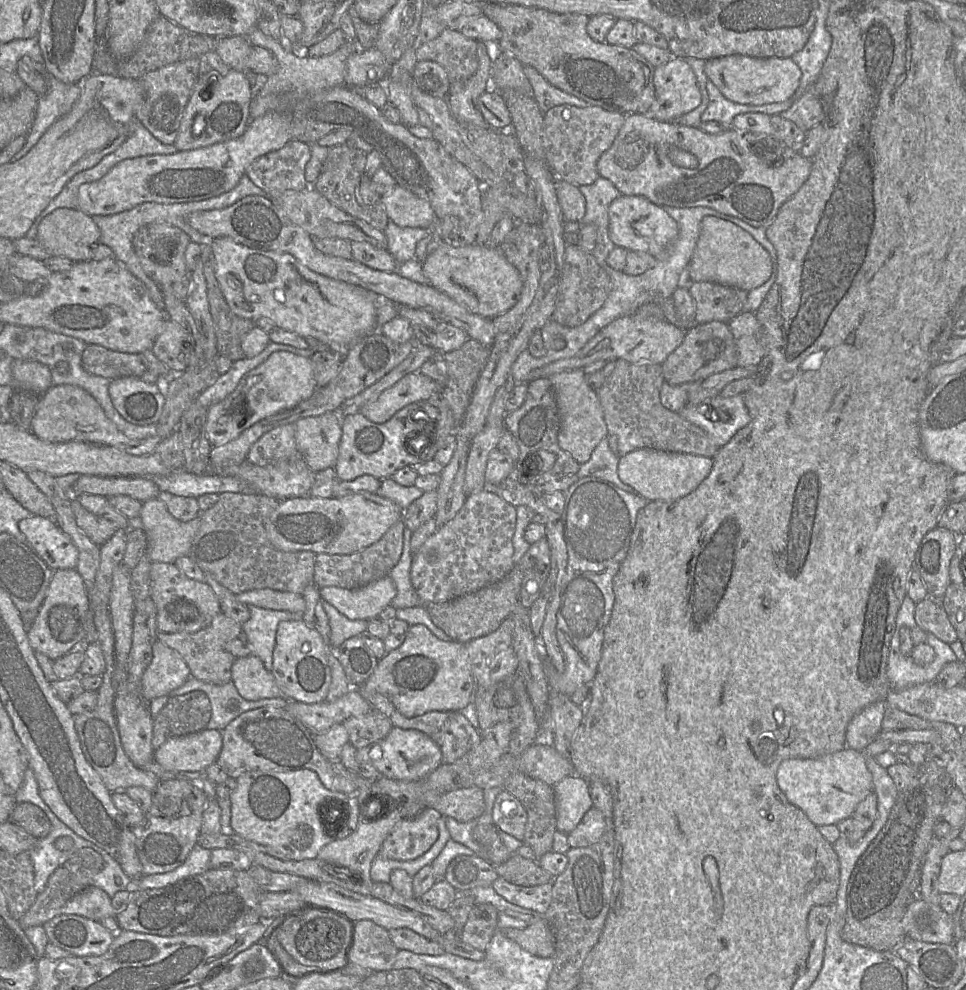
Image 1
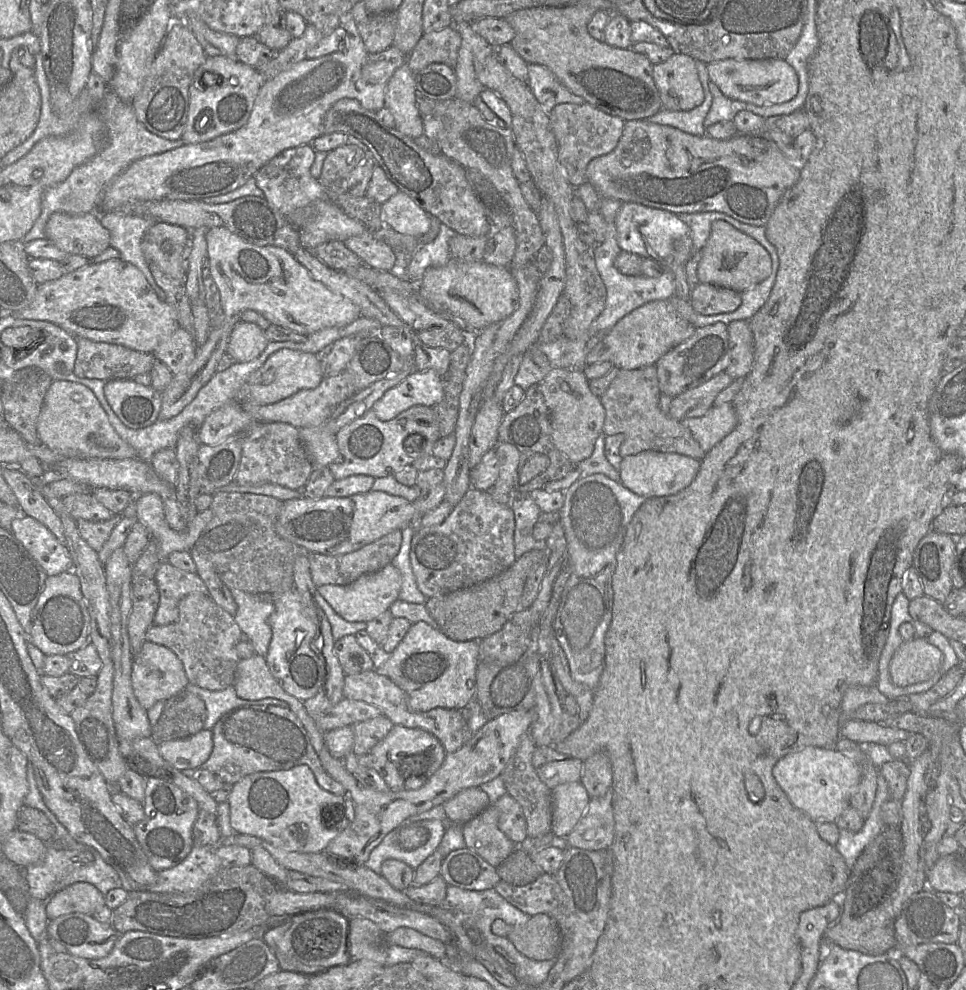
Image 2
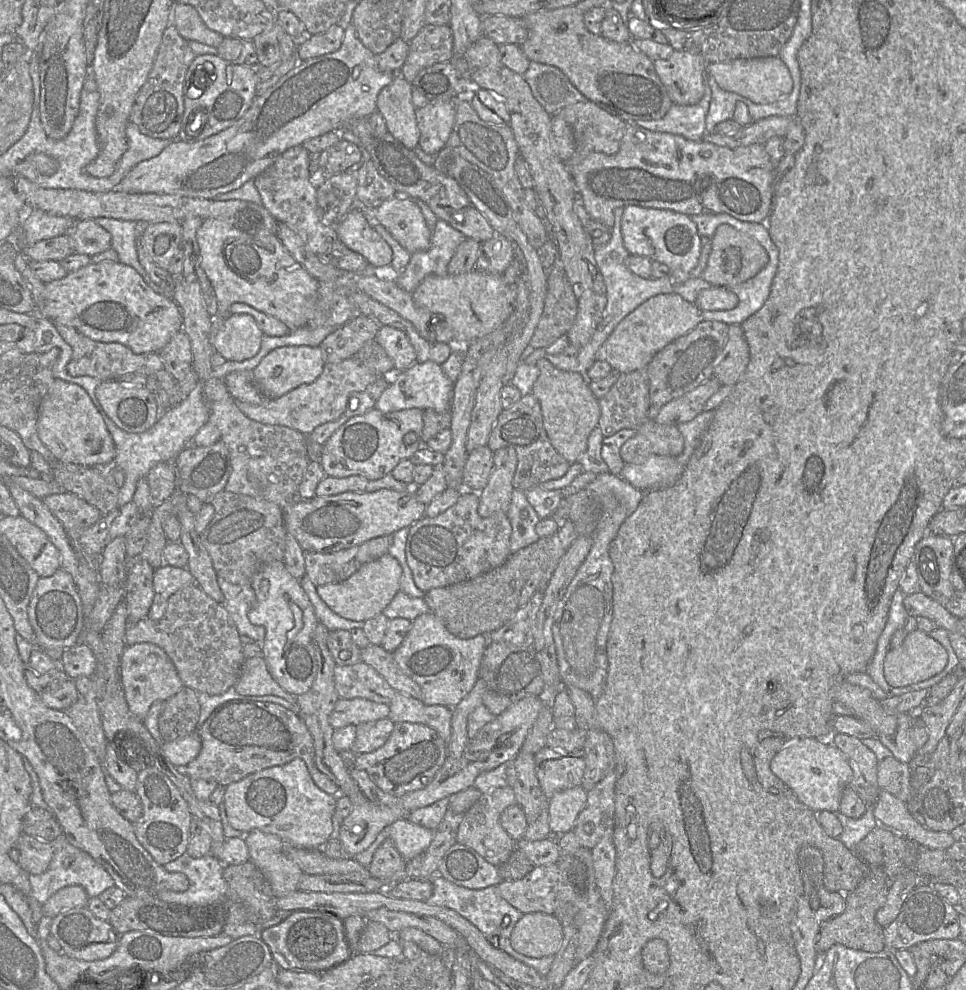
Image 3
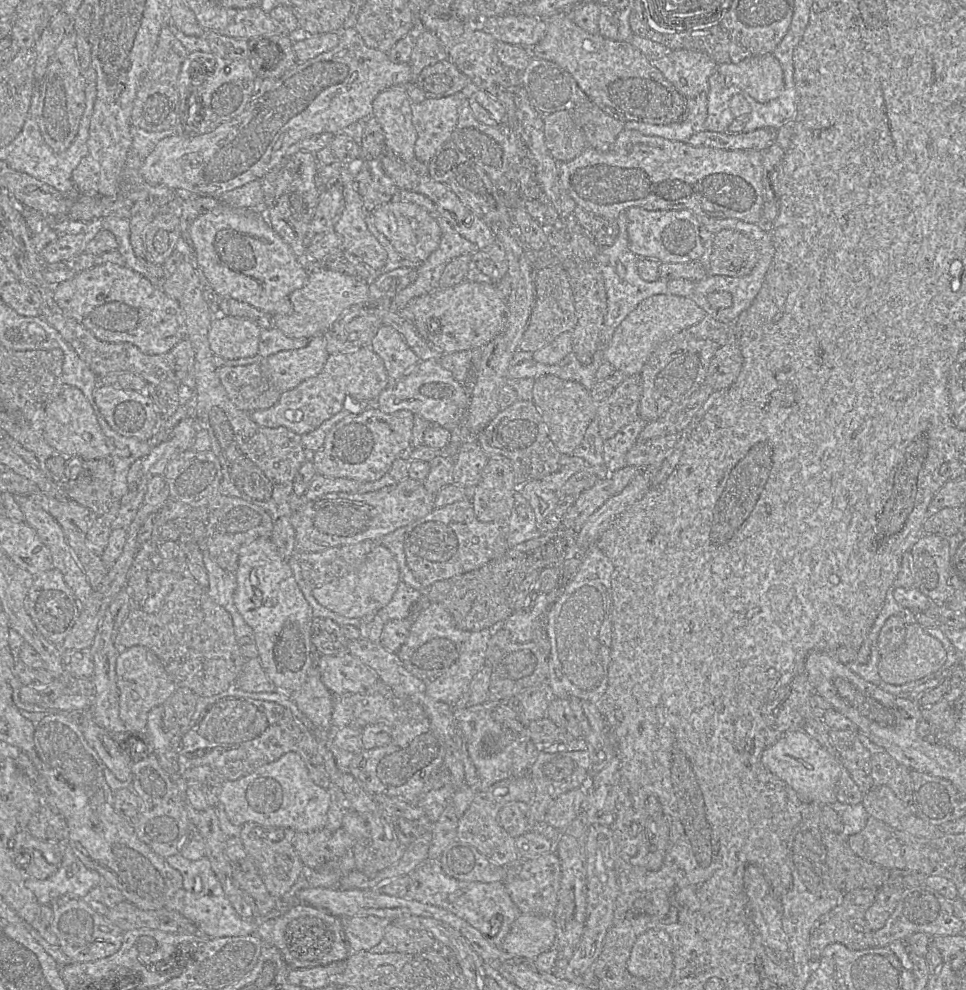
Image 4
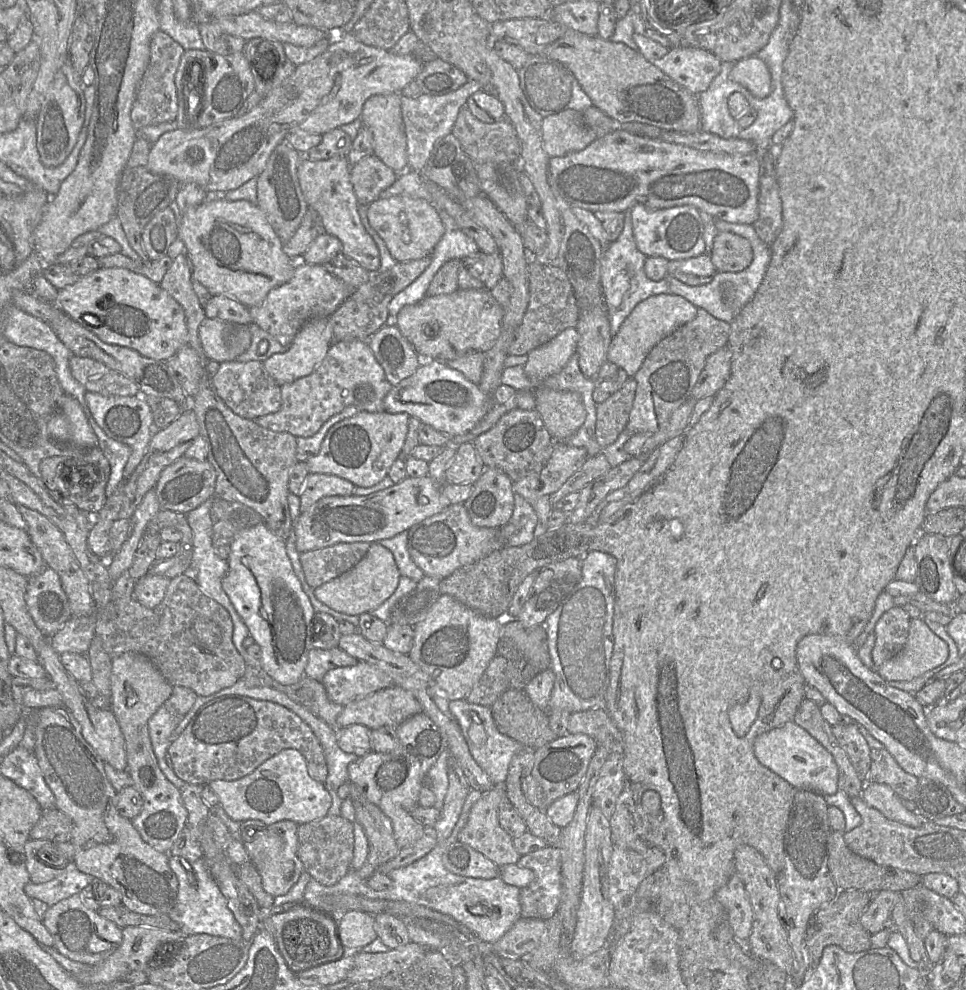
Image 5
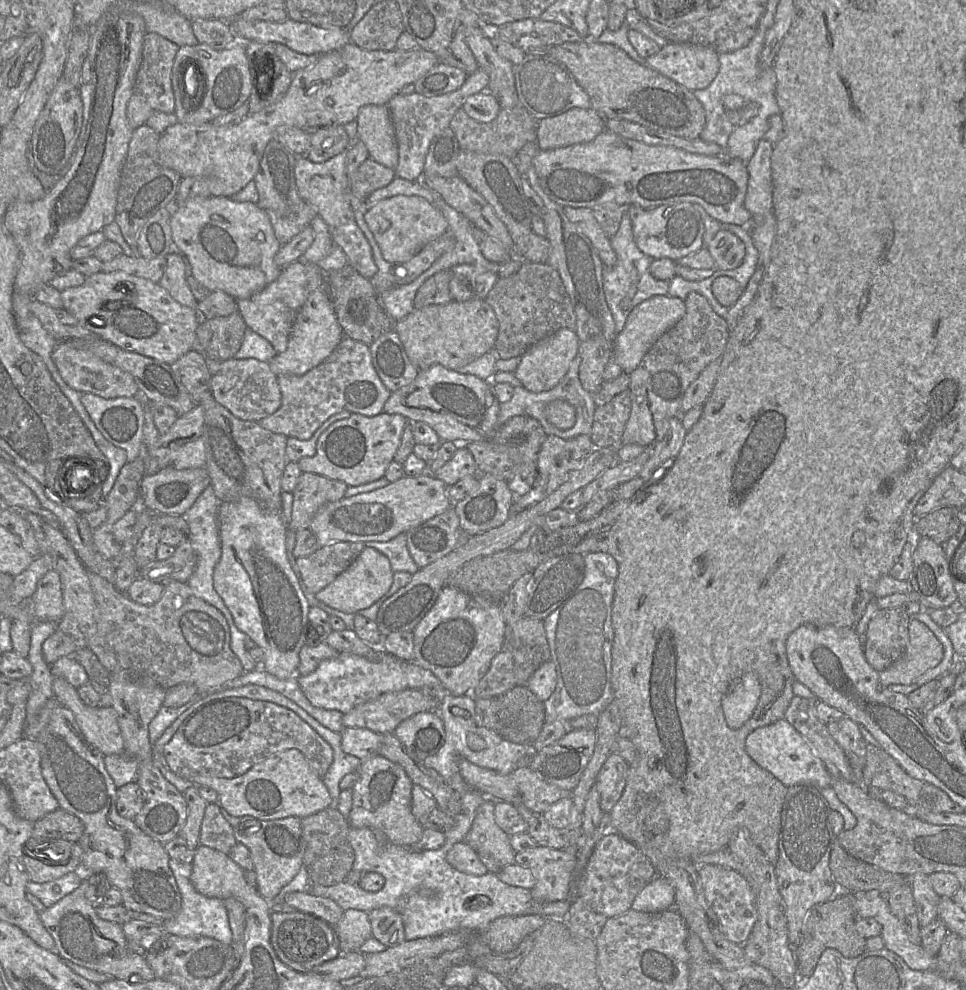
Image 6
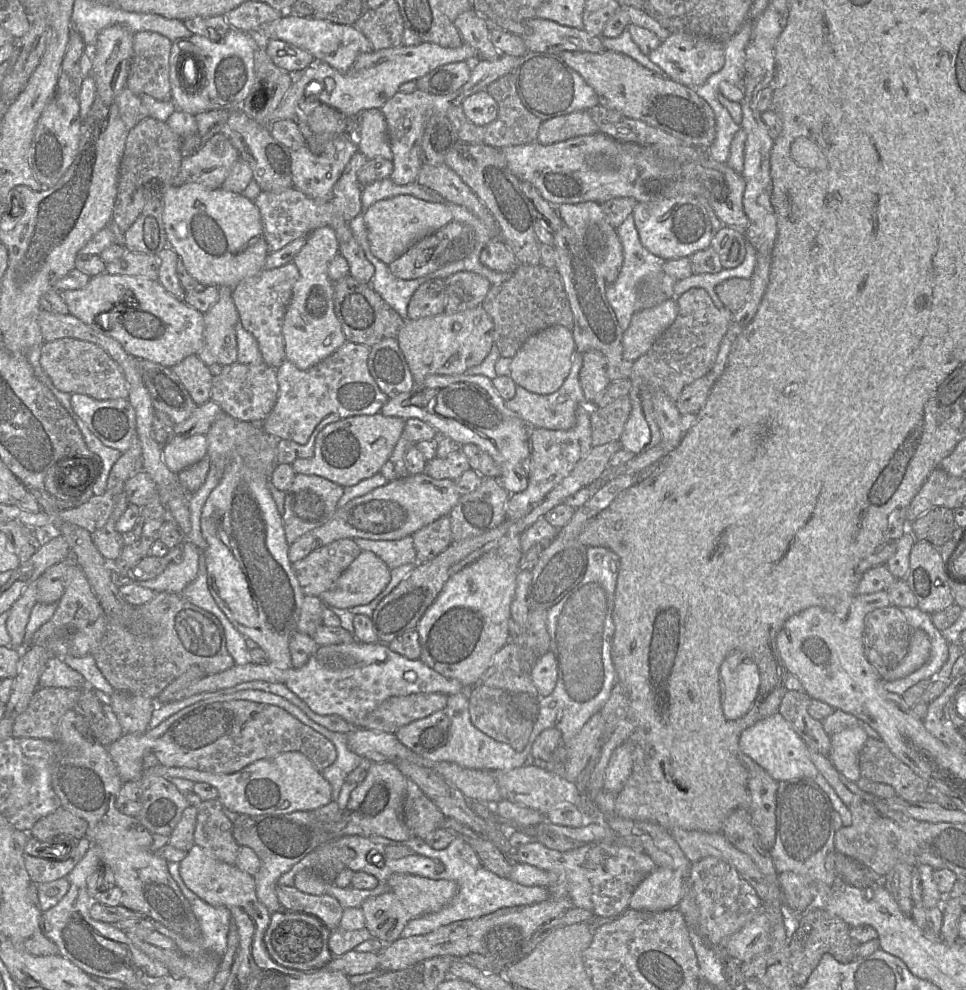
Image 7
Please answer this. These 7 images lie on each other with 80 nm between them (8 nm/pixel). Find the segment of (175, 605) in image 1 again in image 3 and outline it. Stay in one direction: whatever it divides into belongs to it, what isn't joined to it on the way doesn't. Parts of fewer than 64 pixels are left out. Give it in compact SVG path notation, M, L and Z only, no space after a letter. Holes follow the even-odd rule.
M163 564L156 569L153 577L154 598L148 617L152 620L161 619L166 612L169 598L181 588L195 582L187 568Z

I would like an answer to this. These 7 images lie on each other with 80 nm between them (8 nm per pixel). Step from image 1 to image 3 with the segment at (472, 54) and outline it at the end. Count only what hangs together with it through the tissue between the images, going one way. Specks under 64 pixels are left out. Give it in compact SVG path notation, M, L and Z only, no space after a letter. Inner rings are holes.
M425 24L409 43L408 56L398 74L412 83L422 69L451 61L452 57L453 33L449 24Z

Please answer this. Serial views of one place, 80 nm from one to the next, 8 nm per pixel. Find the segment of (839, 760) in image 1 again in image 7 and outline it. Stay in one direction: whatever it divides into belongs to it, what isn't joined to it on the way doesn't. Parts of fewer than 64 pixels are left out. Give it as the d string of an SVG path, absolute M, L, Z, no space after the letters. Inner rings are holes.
M779 712L745 729L740 735L739 747L777 782L801 778L814 780L820 773L810 758L805 742Z

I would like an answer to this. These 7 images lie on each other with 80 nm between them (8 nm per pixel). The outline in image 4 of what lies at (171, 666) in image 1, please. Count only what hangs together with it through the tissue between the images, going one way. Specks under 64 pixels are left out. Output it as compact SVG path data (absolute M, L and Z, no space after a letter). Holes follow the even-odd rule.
M133 646L120 652L116 663L116 675L120 719L129 733L144 737L151 709L163 705L179 687L169 677L158 657L144 646Z

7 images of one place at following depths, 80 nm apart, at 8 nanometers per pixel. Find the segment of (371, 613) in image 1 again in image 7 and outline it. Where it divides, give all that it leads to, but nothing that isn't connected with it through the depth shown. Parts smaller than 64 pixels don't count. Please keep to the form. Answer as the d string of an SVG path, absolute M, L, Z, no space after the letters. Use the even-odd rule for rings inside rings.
M362 551L333 587L318 597L326 607L350 609L371 602L390 579L391 569L387 564L375 553Z

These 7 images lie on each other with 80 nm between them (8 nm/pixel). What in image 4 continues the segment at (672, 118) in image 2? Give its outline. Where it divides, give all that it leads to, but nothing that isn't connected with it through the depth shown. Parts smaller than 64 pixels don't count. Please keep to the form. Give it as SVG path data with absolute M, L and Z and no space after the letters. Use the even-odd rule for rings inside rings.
M707 92L686 99L686 111L682 118L671 124L657 125L637 121L624 122L624 129L636 130L643 135L658 136L671 141L686 142L704 129L707 117Z

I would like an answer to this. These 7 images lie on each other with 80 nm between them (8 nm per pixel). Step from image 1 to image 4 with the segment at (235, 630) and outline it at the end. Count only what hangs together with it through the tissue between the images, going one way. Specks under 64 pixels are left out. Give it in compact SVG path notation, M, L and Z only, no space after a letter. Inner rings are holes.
M184 574L165 598L156 613L146 613L141 607L133 606L119 629L116 645L121 651L133 646L150 649L161 661L169 677L178 687L189 688L198 697L210 697L236 685L247 659L240 651L231 615L217 603L189 574Z

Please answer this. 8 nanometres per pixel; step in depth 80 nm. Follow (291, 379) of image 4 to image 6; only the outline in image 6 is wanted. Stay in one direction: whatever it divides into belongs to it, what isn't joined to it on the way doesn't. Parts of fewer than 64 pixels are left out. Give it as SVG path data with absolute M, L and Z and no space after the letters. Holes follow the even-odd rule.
M317 288L309 293L297 315L287 350L269 362L271 370L276 375L304 375L328 359L344 338L328 289Z

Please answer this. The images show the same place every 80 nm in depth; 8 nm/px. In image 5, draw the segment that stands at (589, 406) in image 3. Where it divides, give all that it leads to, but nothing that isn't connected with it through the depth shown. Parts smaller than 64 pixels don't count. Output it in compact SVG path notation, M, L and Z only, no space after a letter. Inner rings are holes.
M540 386L534 390L534 396L535 409L555 442L565 442L586 419L586 411L577 392Z

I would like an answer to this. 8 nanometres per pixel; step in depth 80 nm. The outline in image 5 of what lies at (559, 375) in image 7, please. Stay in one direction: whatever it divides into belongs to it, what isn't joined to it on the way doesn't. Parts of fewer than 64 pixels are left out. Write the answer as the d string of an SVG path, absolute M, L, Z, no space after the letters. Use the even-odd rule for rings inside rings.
M576 328L562 331L546 344L528 353L524 373L530 380L544 381L559 373L571 356L577 352L579 334Z

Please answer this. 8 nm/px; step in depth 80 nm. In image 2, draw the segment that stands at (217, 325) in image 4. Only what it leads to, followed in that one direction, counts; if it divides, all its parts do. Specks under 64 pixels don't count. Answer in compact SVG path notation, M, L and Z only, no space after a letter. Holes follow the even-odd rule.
M241 320L230 334L226 354L235 362L250 362L262 354L268 342L259 326Z

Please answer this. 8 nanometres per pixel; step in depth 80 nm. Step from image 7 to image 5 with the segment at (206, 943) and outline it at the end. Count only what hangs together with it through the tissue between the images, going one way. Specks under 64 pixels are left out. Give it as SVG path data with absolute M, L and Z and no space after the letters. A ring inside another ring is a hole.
M179 856L169 857L169 866L178 879L176 903L168 914L184 935L207 934L232 940L242 939L242 928L227 906L227 901L208 869L205 860L188 863Z

